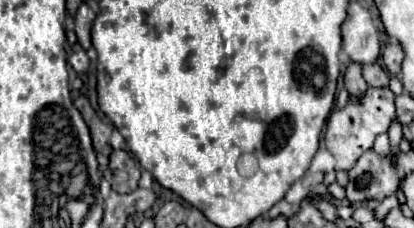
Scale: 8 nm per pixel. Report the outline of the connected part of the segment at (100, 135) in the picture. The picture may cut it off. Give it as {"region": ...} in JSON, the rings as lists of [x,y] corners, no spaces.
{"region":[[[78,96],[74,100],[74,106],[80,110],[84,122],[88,124],[90,128],[90,134],[92,134],[92,144],[94,144],[94,150],[108,156],[112,152],[110,148],[110,134],[112,134],[112,124],[104,124],[98,114],[94,112],[94,108],[90,106],[88,98],[86,96]]]}

